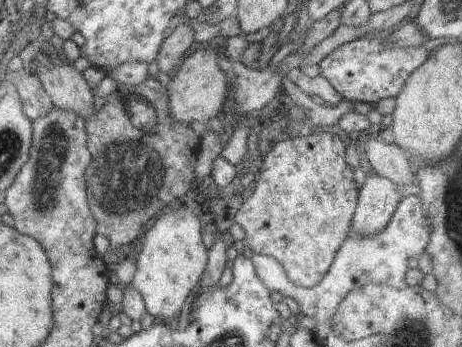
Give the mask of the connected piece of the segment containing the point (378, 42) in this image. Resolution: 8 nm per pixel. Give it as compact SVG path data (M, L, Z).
M357 38L336 47L324 57L319 63L320 74L343 100L375 103L397 97L404 81L427 59L428 53L419 46L391 48L380 38Z

